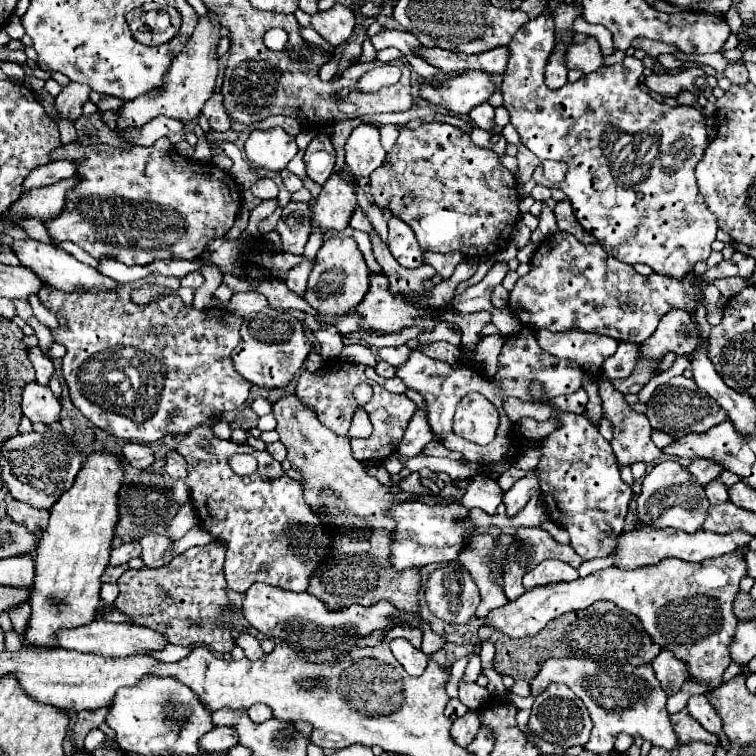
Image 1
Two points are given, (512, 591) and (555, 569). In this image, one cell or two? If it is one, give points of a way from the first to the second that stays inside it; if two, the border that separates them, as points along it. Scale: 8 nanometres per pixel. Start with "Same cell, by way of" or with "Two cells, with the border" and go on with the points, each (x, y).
Two cells, with the border (527, 589), (524, 588), (523, 577), (530, 570), (538, 566), (542, 560), (555, 557), (555, 559), (571, 563), (577, 569)

